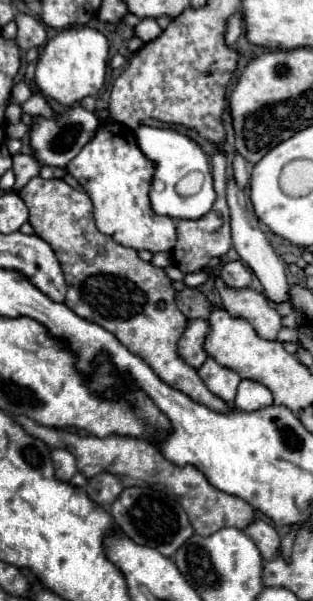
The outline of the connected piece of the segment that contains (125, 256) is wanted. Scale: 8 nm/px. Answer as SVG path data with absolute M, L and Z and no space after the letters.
M33 177L19 193L19 197L25 201L25 205L29 207L29 223L35 229L35 235L39 235L43 241L47 241L59 263L61 269L65 273L65 283L67 283L67 297L65 297L65 305L75 311L77 315L81 315L83 319L101 325L103 329L111 331L133 355L141 357L153 371L155 375L165 381L167 385L183 391L185 395L189 395L193 401L203 403L207 407L211 407L213 411L229 411L231 407L223 401L217 399L201 381L201 377L197 375L197 371L193 367L189 367L179 355L177 355L177 341L183 335L185 327L187 327L187 319L185 315L177 309L175 305L175 289L171 287L169 277L165 275L163 269L143 261L137 257L135 249L123 247L119 243L115 243L109 235L103 235L97 227L95 227L95 219L93 219L93 205L87 193L73 189L71 185L67 185L63 179L41 179L41 177Z

